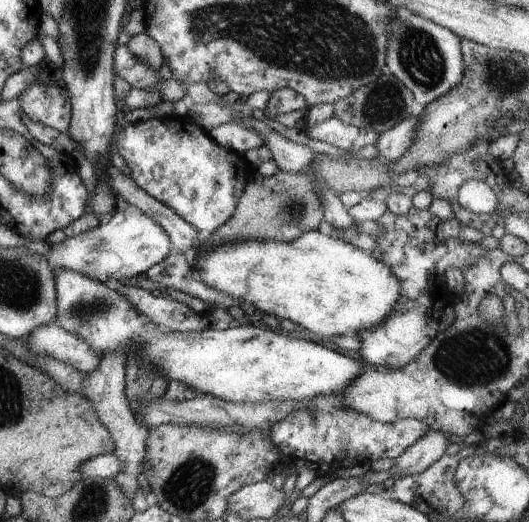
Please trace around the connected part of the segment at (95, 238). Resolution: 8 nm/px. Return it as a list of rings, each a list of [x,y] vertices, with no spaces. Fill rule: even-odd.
[[[134,206],[124,211],[115,211],[90,231],[67,237],[65,241],[50,246],[51,251],[44,257],[54,272],[54,277],[58,270],[72,270],[100,283],[106,283],[110,279],[127,282],[132,277],[142,278],[147,269],[166,259],[174,250],[172,240],[164,228]]]

